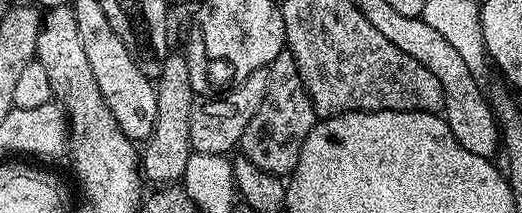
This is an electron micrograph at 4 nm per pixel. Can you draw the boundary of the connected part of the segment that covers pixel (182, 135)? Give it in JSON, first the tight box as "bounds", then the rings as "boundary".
{"bounds":[140,51,196,187],"boundary":[[[178,51],[167,57],[160,75],[156,79],[156,127],[148,138],[144,156],[140,161],[140,169],[147,182],[155,181],[155,186],[170,187],[181,182],[186,175],[186,168],[192,152],[190,145],[190,120],[192,107],[196,103],[196,94],[190,78],[190,62]]]}

